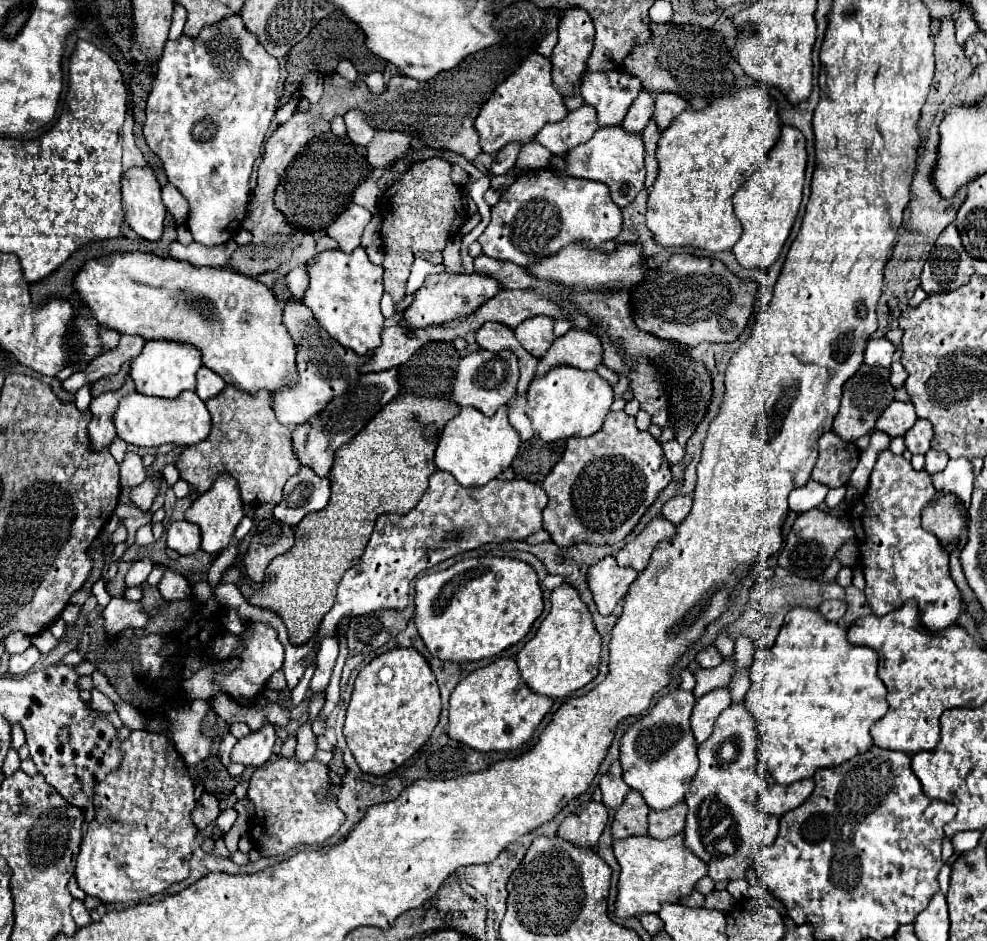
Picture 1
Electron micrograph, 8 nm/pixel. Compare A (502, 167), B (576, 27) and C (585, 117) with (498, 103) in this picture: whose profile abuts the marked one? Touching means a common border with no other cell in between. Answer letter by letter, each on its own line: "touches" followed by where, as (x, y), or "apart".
A: touches (508, 144)
B: touches (552, 79)
C: touches (549, 122)

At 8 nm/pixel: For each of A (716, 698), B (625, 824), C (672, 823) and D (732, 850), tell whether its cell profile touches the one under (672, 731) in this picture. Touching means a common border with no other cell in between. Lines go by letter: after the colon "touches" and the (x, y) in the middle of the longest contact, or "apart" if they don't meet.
A: touches (690, 723)
B: touches (642, 796)
C: touches (668, 807)
D: touches (695, 772)

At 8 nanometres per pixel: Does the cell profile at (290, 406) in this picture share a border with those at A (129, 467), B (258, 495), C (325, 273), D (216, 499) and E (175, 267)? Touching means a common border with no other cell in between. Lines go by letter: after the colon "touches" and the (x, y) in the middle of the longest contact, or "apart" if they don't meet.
A: apart
B: touches (275, 414)
C: touches (328, 335)
D: apart
E: touches (295, 347)

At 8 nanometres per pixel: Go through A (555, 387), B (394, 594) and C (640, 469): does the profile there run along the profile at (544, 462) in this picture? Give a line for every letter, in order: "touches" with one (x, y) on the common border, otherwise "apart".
A: touches (546, 441)
B: touches (529, 480)
C: touches (555, 462)

